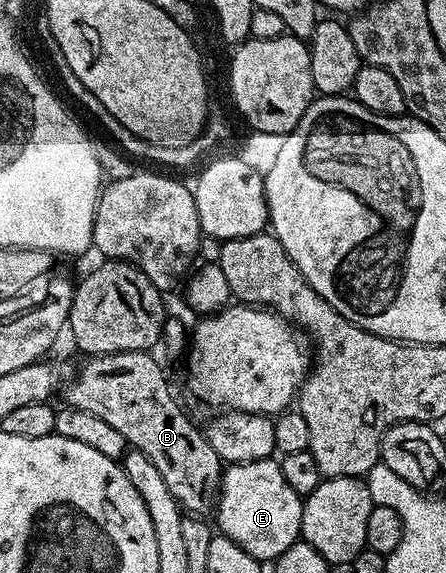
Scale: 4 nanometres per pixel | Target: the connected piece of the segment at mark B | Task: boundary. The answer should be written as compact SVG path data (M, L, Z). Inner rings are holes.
M135 350L89 357L72 383L63 387L63 401L75 410L94 412L94 416L118 428L129 447L142 452L158 468L178 505L189 515L204 516L219 499L222 463L218 452L208 443L207 433L201 427L199 430L176 403L163 368L152 356Z

